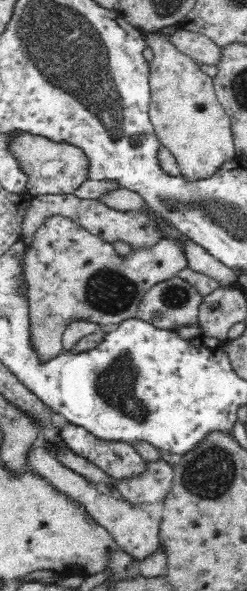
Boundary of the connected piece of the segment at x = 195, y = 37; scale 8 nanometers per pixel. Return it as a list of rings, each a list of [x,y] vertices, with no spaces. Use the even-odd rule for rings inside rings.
[[[177,28],[168,41],[199,64],[217,65],[222,56],[221,48],[199,32]]]

